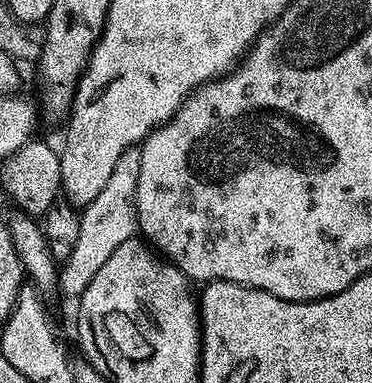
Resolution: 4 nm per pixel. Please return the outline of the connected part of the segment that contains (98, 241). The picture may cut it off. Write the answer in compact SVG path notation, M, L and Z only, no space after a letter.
M141 148L125 151L121 159L117 159L117 167L113 167L113 175L109 175L109 183L105 183L101 195L93 199L81 213L81 235L77 235L77 247L67 261L62 262L59 271L59 289L67 292L72 299L83 296L83 292L93 283L93 275L101 271L102 265L109 260L109 255L121 247L130 237L136 236L139 227L139 216L135 210L137 195L137 175L141 175Z

